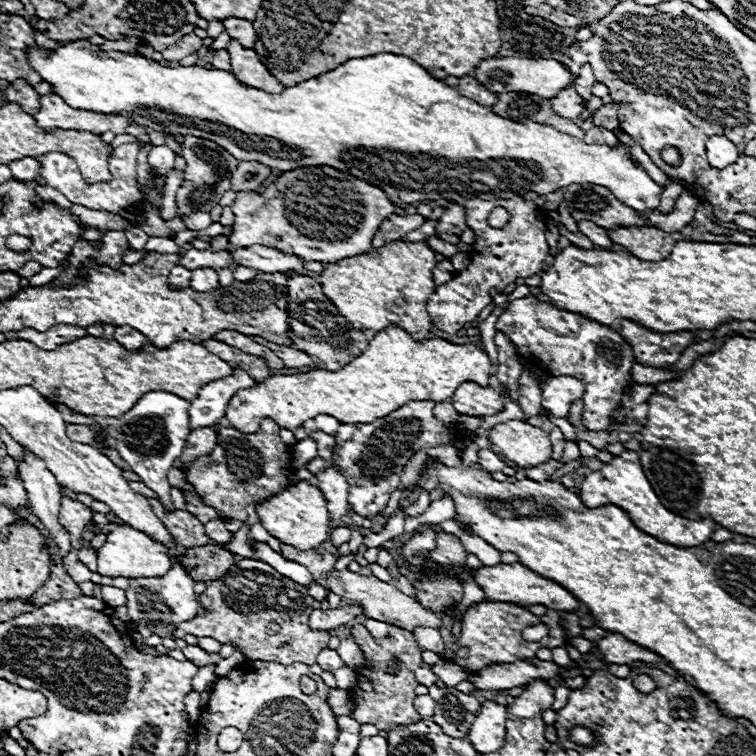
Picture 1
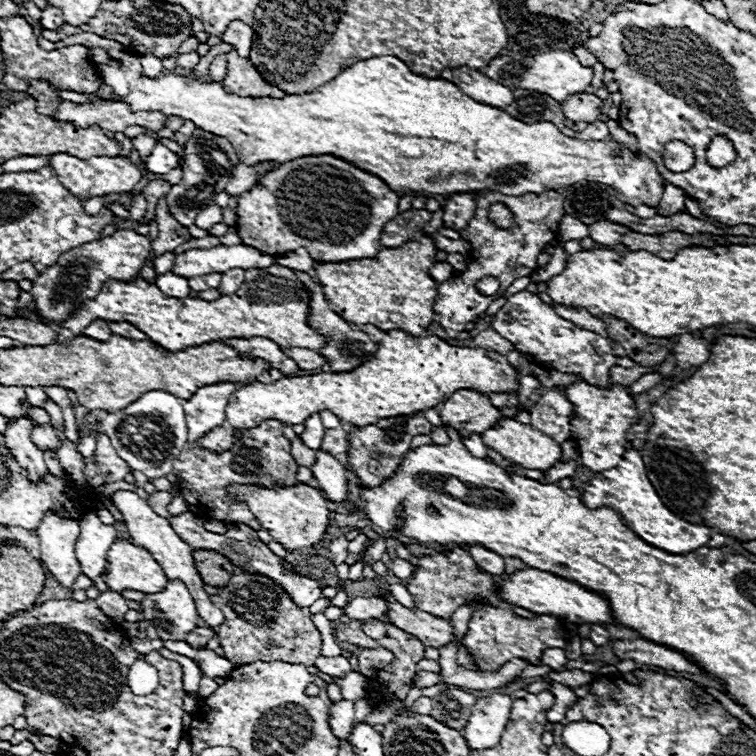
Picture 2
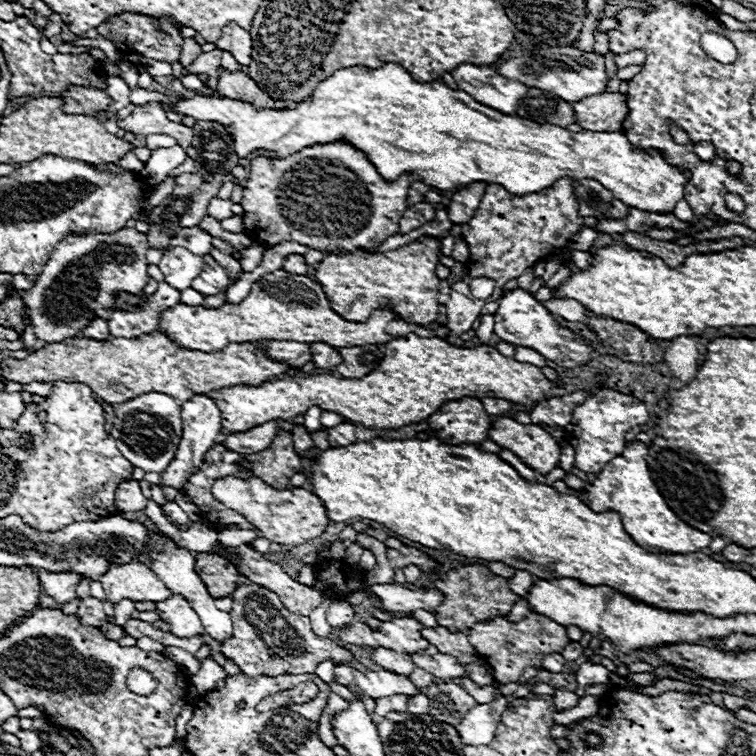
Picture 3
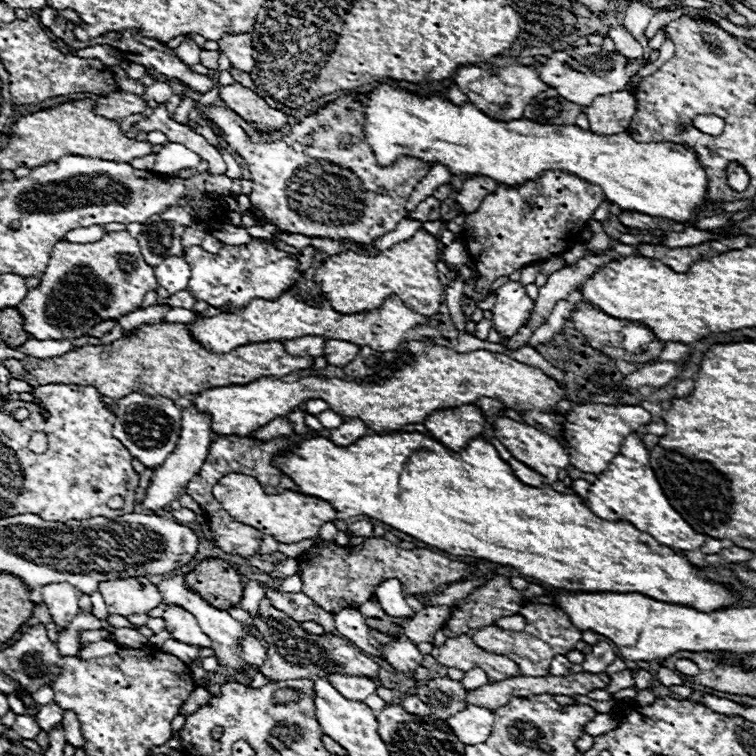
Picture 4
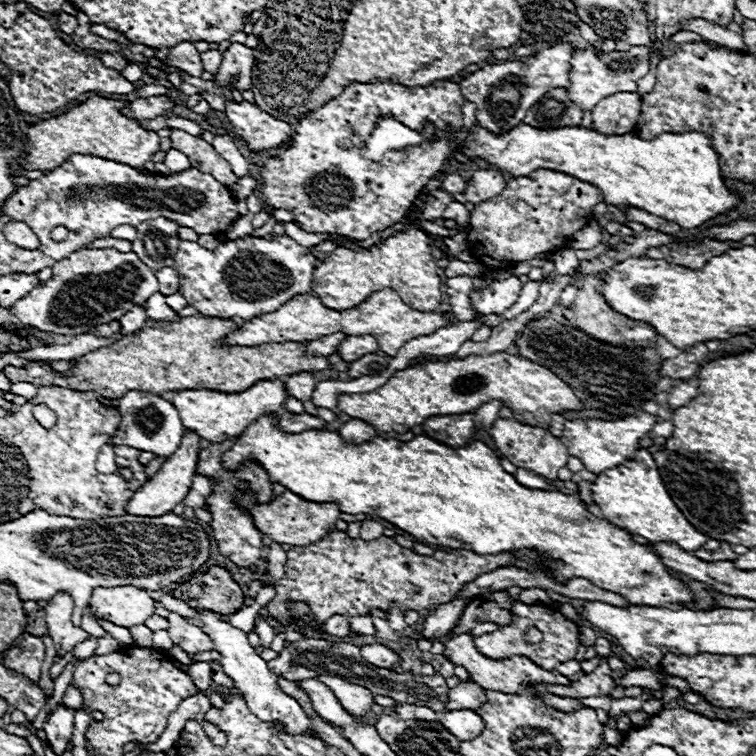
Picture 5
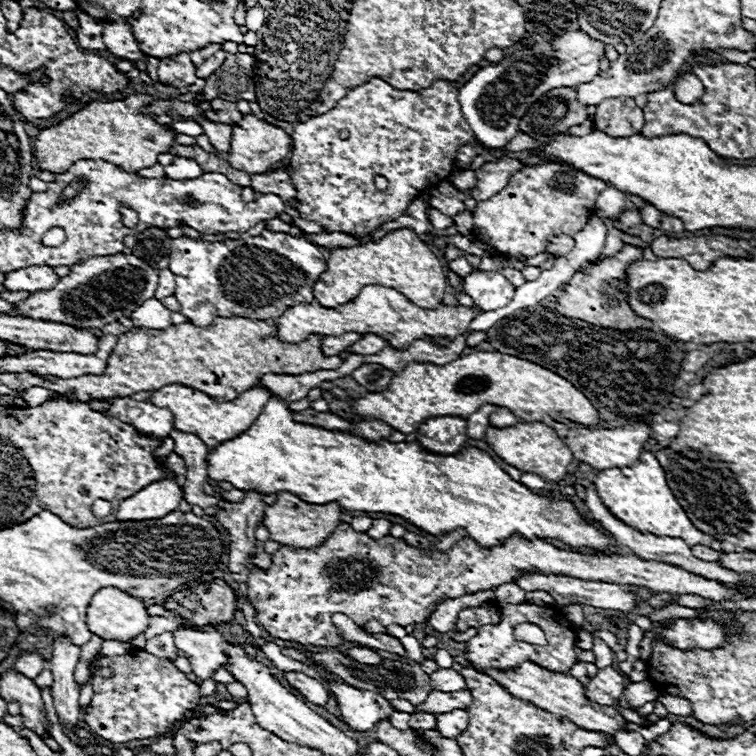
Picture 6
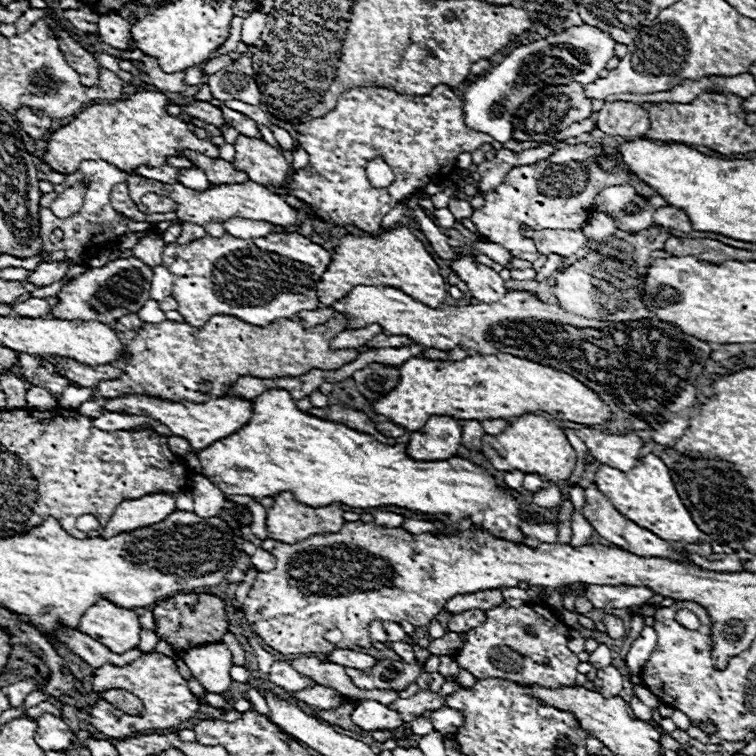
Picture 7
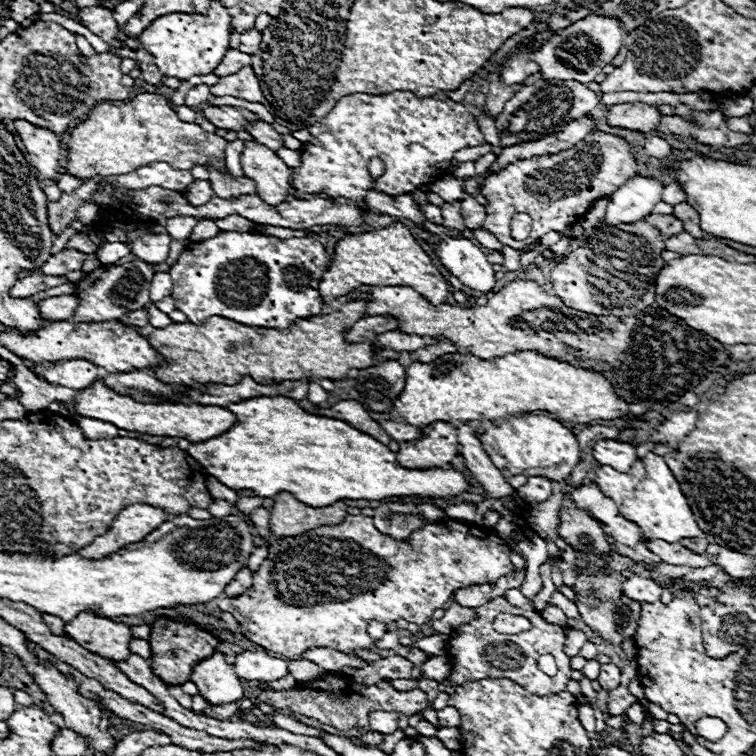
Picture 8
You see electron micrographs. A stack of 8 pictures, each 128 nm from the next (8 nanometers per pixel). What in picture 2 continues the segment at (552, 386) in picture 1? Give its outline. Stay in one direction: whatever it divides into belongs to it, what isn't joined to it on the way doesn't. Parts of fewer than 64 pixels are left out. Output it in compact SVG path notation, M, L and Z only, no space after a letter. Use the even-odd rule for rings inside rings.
M586 382L570 384L566 388L566 396L568 400L576 400L574 402L576 430L572 430L572 438L578 444L582 464L592 472L604 472L608 468L616 468L616 464L624 458L624 452L626 452L624 444L626 444L628 428L640 422L636 402L632 400L632 396L620 384L614 384L604 390L598 386L590 386ZM592 400L602 400L602 422L598 416L598 402L592 402Z

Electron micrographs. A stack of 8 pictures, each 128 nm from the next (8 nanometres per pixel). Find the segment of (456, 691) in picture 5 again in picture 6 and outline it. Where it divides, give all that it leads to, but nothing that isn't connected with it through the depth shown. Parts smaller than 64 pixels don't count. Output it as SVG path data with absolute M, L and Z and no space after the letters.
M432 690L428 698L416 706L418 712L430 712L430 714L440 714L440 712L452 712L452 708L466 708L472 702L472 696L468 690L460 692L438 692Z

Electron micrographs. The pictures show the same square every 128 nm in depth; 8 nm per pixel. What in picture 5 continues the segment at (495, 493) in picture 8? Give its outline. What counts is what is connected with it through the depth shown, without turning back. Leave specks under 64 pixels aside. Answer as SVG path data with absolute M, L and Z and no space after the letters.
M492 400L492 402L486 402L482 404L476 412L474 412L474 424L476 426L482 426L482 428L490 428L494 424L494 420L498 418L498 412L500 412L502 404L498 400Z

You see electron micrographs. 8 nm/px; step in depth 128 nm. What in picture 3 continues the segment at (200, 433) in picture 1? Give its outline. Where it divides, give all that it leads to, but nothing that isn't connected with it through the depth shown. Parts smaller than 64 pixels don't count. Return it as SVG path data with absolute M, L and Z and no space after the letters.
M272 420L268 424L262 424L260 428L252 428L252 432L230 434L222 444L240 454L254 454L254 452L268 448L268 444L276 438L278 430L280 430L278 422Z

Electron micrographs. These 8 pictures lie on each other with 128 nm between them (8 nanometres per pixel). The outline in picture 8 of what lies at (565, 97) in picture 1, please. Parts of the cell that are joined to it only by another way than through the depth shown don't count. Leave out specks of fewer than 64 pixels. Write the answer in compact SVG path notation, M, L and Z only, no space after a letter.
M626 102L626 104L616 104L608 112L608 124L610 126L620 126L628 130L638 130L638 132L650 132L656 130L660 124L660 110L656 106L644 104L644 102Z

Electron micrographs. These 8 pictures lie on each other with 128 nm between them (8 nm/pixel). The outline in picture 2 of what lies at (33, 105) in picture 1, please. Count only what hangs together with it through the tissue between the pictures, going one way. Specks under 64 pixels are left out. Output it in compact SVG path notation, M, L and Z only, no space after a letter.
M32 82L30 84L30 90L28 90L28 94L32 96L32 98L36 98L36 102L38 102L38 112L42 112L42 114L54 114L56 112L56 108L60 106L60 102L62 102L62 98L58 96L58 88L54 88L52 84L48 84L48 82Z

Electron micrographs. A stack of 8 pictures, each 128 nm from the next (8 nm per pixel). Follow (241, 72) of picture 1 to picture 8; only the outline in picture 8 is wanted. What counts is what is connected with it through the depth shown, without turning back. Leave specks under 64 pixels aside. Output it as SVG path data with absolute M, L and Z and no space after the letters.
M244 142L242 168L244 174L254 180L256 190L266 204L278 206L288 198L294 170L290 170L274 150L256 142Z

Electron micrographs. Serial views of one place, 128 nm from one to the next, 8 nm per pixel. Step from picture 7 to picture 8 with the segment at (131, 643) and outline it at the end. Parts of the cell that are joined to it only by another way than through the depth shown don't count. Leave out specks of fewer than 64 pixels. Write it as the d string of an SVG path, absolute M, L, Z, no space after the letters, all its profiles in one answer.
M82 612L64 626L64 632L82 648L112 662L126 662L130 656L130 626Z

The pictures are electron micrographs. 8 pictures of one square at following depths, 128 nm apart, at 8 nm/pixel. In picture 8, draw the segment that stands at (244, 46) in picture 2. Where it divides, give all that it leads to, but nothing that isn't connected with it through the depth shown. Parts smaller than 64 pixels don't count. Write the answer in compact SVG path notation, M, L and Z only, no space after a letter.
M250 66L238 70L232 76L222 76L216 86L210 86L210 92L214 96L234 96L234 98L242 98L248 102L264 104L264 94L260 90L260 82Z

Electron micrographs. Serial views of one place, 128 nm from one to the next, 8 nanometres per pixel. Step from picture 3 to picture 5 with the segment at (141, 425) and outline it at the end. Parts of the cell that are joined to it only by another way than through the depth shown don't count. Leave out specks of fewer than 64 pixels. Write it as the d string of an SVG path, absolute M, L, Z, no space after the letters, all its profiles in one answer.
M128 392L118 400L118 412L122 416L120 428L114 436L114 444L124 444L132 448L140 448L144 452L154 452L156 456L170 456L178 450L180 440L184 436L184 426L180 416L168 400L158 398L150 392Z

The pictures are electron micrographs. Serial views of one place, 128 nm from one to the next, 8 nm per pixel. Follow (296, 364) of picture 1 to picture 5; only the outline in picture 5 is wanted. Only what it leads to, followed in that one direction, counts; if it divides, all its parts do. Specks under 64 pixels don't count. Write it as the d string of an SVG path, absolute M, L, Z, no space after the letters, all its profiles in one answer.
M348 336L344 340L344 344L340 344L338 348L338 354L342 356L342 360L358 360L360 356L366 356L366 354L372 354L372 352L378 352L378 342L374 336Z

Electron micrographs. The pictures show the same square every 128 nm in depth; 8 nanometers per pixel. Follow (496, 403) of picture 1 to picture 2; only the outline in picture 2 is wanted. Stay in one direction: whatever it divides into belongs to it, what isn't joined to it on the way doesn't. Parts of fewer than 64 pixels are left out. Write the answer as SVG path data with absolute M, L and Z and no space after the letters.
M460 390L440 406L440 418L444 426L454 428L460 436L470 436L492 428L502 414L490 404L488 396L472 390Z

